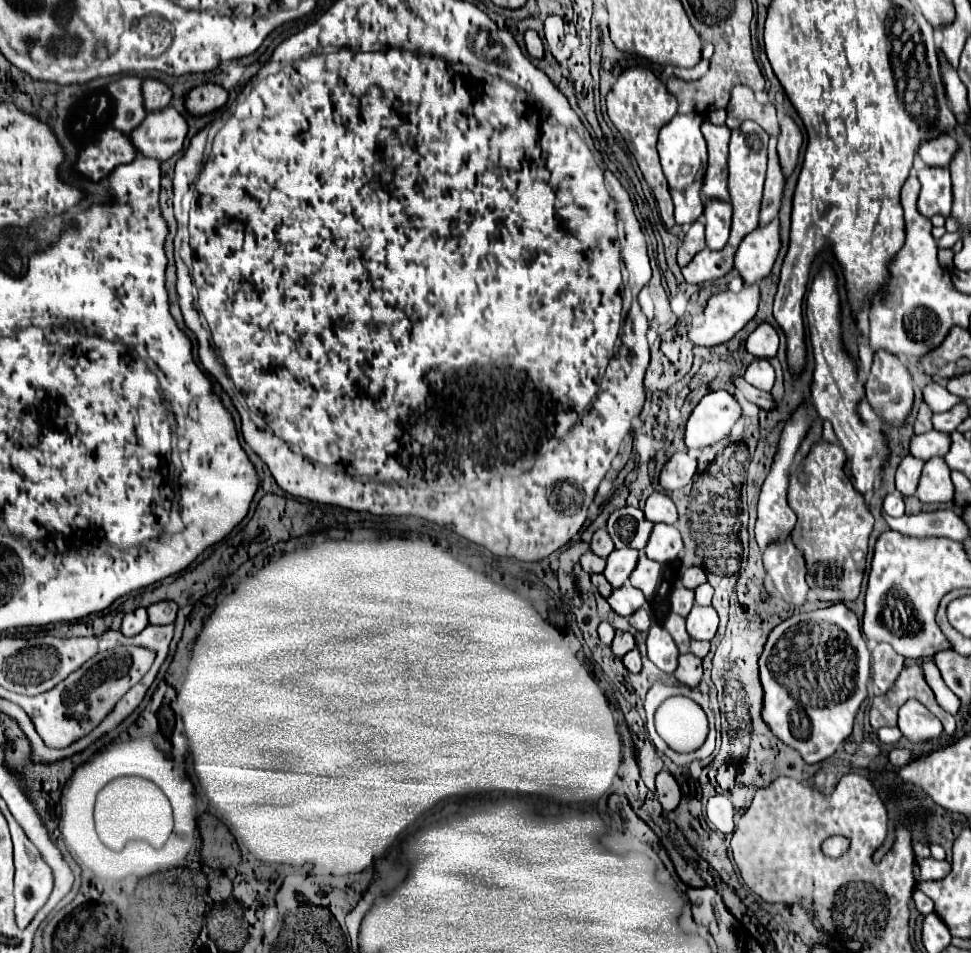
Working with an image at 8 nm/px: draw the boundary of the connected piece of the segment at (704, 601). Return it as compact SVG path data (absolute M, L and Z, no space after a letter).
M702 583L700 587L694 589L694 593L696 593L696 603L698 603L698 605L710 605L710 603L712 603L712 593L714 593L714 589L712 589L710 583Z

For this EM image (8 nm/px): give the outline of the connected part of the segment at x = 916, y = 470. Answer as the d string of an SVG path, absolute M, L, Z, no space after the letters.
M906 455L896 471L896 489L906 495L906 497L912 497L916 493L916 487L918 487L918 479L920 479L920 473L922 473L922 467L924 467L924 461L922 459L916 459L912 455Z

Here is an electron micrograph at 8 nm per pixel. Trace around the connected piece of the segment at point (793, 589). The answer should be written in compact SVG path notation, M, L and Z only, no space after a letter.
M790 535L784 541L770 543L764 551L764 567L770 573L774 589L790 605L804 605L808 585L806 585L806 561L802 551L792 543Z

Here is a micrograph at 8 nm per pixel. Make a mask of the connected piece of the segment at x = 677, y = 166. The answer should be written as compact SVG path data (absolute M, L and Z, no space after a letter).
M676 115L668 125L662 127L660 139L658 139L658 153L660 163L664 169L664 175L670 185L670 195L674 201L674 217L678 225L692 225L704 211L702 199L700 199L700 187L706 173L708 153L706 153L706 141L700 133L702 115Z

